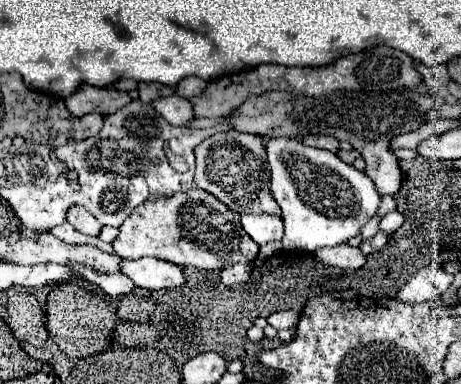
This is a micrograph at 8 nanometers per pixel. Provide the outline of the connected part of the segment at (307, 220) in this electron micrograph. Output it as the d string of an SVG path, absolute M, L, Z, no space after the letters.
M269 138L267 160L271 170L271 192L285 222L283 248L287 252L315 252L323 246L337 246L357 236L361 226L379 208L381 196L371 178L335 154L305 146L295 138Z

